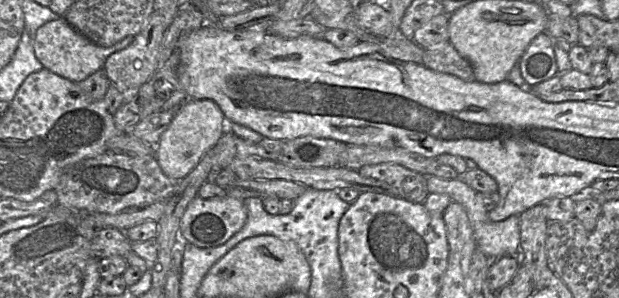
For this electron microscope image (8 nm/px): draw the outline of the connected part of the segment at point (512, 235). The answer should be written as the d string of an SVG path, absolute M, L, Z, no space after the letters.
M427 176L427 187L430 193L447 194L452 201L461 204L467 212L471 223L477 248L489 259L497 260L503 256L515 256L520 249L520 220L519 215L512 215L509 218L492 222L488 217L481 194L463 182L460 178L443 179L437 176Z

